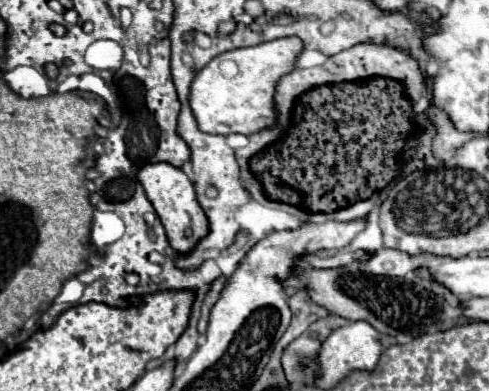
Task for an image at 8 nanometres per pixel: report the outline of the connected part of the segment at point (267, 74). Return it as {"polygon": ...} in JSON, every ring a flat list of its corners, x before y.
{"polygon":[[282,37,254,47,232,49,214,57,206,67,202,67,196,73,194,81,190,83,190,109,194,113,198,129,216,135,228,135,228,133,250,135,264,127,270,127,274,123,274,87,282,75,294,69,294,61,300,51,302,51,302,41,298,37]]}

